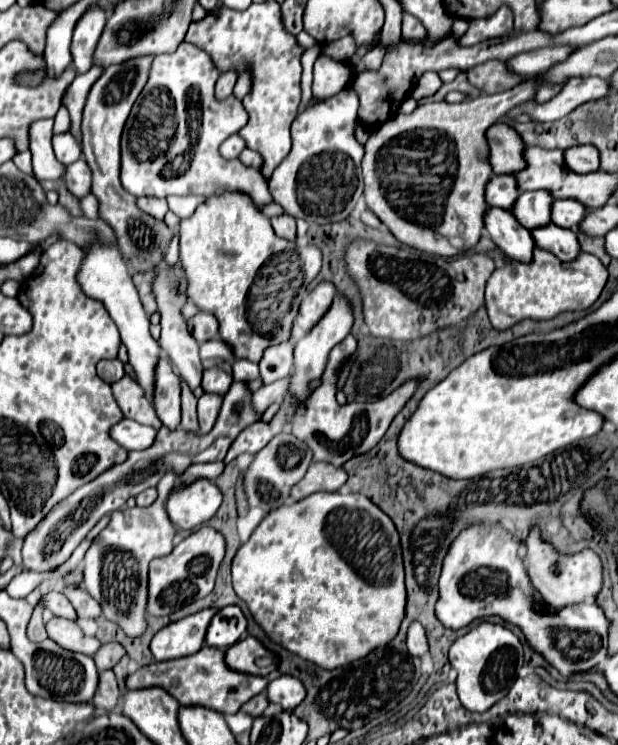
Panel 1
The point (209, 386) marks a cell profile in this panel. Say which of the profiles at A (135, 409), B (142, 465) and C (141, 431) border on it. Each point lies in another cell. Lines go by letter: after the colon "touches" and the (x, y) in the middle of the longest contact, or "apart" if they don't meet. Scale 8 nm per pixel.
A: apart
B: touches (228, 389)
C: apart

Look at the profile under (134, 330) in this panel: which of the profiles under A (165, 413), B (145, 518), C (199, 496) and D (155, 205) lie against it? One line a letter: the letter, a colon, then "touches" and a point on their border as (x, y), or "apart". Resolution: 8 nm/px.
A: touches (154, 376)
B: apart
C: apart
D: apart

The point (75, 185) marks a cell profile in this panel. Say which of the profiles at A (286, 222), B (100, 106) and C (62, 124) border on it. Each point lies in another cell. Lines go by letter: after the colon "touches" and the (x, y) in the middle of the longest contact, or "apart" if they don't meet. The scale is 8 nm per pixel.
A: apart
B: touches (91, 172)
C: apart

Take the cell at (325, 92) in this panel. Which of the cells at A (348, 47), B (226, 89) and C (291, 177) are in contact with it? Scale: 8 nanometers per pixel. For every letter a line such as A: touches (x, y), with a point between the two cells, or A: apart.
A: touches (334, 58)
B: apart
C: touches (334, 95)

